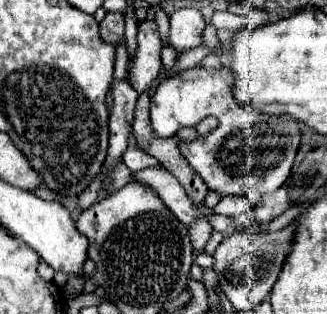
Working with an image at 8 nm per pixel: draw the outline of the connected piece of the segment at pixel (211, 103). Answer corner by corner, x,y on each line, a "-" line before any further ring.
222,65
220,69
184,69
158,85
150,107
152,127
158,137
174,137
180,129
198,125
204,117
214,115
220,125
212,133
180,143
180,153
190,167
204,179
210,191
222,195
274,193
292,171
294,157
302,143
302,131
292,117
268,117
240,105
232,89
234,75
230,65

